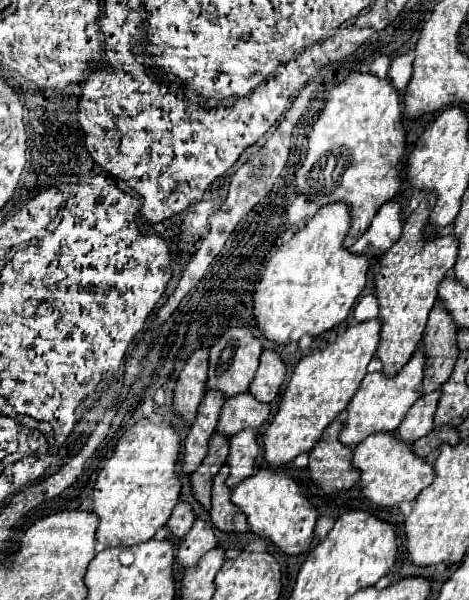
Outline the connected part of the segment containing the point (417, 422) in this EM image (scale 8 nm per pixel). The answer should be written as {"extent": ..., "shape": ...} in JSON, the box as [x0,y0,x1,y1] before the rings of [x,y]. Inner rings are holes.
{"extent":[397,391,441,443],"shape":[[[435,391],[433,395],[423,395],[415,401],[415,405],[409,409],[403,423],[397,429],[397,437],[403,443],[415,443],[433,429],[433,415],[437,411],[439,397],[441,391]]]}

